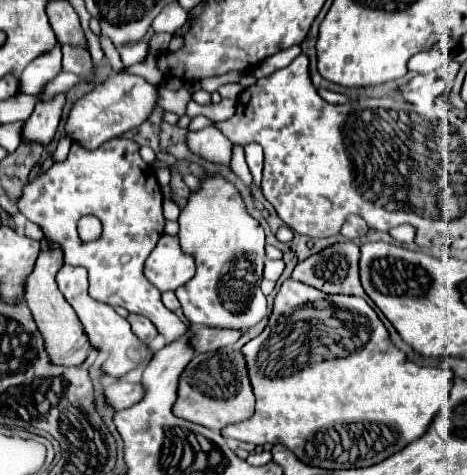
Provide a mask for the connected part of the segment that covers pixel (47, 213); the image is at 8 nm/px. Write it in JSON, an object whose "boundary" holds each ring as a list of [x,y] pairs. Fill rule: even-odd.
{"boundary":[[[117,137],[93,151],[75,141],[65,161],[55,163],[27,183],[19,199],[19,211],[37,223],[47,239],[63,245],[65,263],[83,265],[89,271],[89,295],[93,299],[111,307],[125,307],[129,313],[147,315],[165,341],[175,341],[175,337],[183,337],[187,325],[163,305],[159,289],[143,275],[145,257],[153,251],[165,227],[161,201],[163,193],[155,169],[141,159],[139,145]],[[85,215],[95,215],[103,223],[103,233],[97,241],[83,243],[77,235],[77,221]]]}

